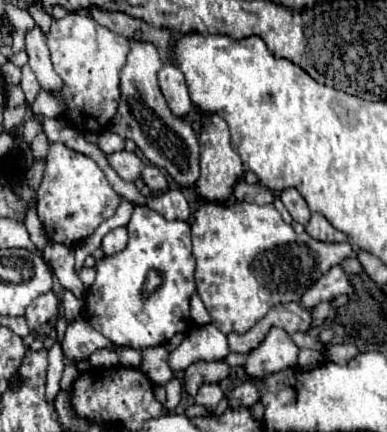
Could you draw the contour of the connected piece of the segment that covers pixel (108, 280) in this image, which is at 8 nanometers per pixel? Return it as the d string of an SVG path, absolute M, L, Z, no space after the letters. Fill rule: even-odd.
M134 207L132 213L126 249L96 263L98 275L86 295L86 319L114 345L140 351L166 345L174 333L192 329L188 299L196 291L196 283L190 225L186 221L168 221L148 207ZM152 271L156 271L160 283L146 289Z

